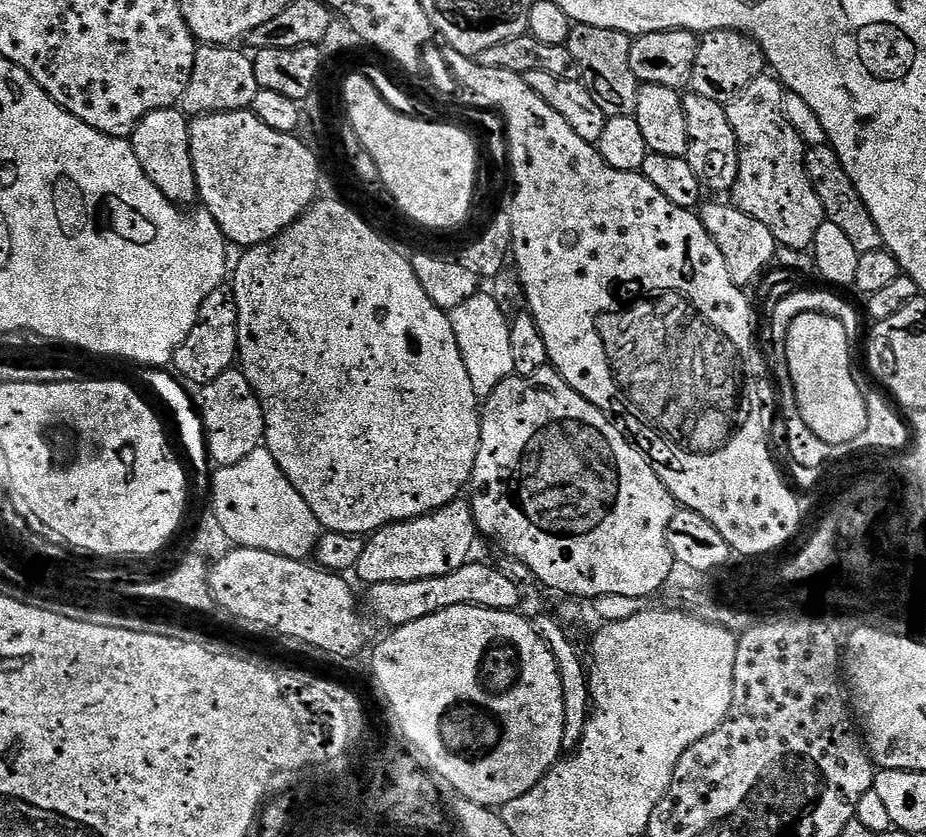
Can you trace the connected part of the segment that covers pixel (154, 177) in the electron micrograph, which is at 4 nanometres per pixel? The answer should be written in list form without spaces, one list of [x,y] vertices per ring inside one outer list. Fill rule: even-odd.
[[[179,107],[154,110],[138,122],[130,137],[134,154],[138,154],[138,162],[142,162],[142,170],[146,170],[150,182],[162,190],[171,204],[181,206],[195,205],[200,199],[190,150],[189,123],[189,117]]]

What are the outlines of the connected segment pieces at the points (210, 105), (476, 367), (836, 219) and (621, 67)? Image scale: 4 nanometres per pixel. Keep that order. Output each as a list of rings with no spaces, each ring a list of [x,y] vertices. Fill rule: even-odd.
[[[222,44],[197,47],[194,74],[190,74],[190,86],[186,86],[182,101],[183,111],[189,117],[207,116],[209,112],[243,112],[251,109],[261,89],[258,78],[254,78],[253,57],[247,51],[239,52],[238,49]]]
[[[481,290],[474,298],[466,298],[462,306],[451,309],[454,338],[458,338],[458,350],[462,350],[462,362],[466,362],[466,374],[470,374],[470,383],[474,386],[474,394],[486,398],[500,383],[514,373],[513,347],[510,346],[510,317],[498,310],[498,302],[487,291]]]
[[[831,145],[809,147],[805,151],[804,169],[807,170],[811,184],[819,196],[819,201],[822,202],[825,219],[836,224],[846,233],[857,252],[864,254],[883,249],[884,239],[881,231],[878,230],[873,216],[862,202],[861,195],[853,186],[852,179],[846,174],[845,167],[842,166],[837,152],[831,148]]]
[[[575,24],[566,45],[579,64],[584,86],[591,90],[594,102],[597,102],[604,116],[609,119],[633,117],[637,110],[640,83],[630,64],[632,43],[633,39],[621,31]]]

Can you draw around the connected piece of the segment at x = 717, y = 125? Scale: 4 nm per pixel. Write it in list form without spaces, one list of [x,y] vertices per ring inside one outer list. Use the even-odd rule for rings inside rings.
[[[693,92],[683,95],[683,108],[687,116],[688,148],[685,159],[705,190],[727,193],[737,181],[737,138],[730,126],[727,107]]]

